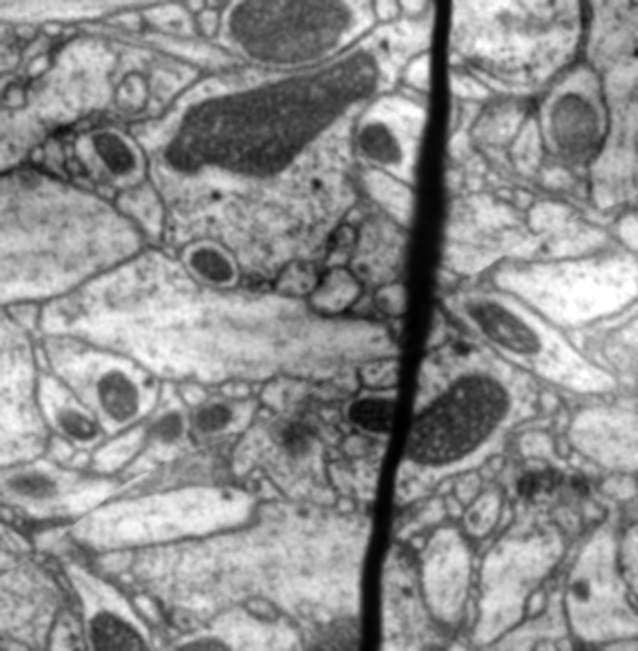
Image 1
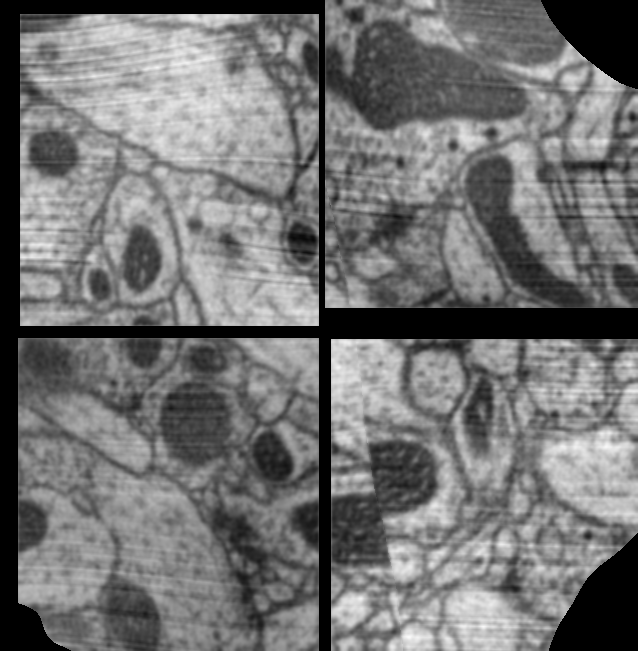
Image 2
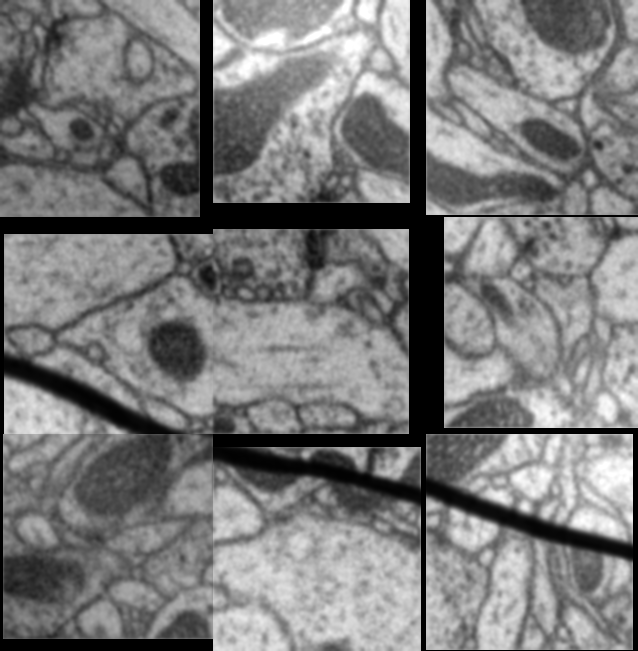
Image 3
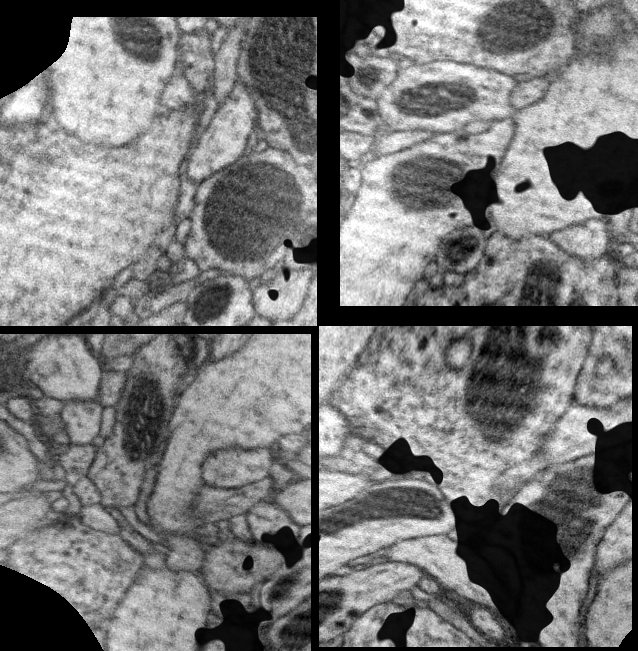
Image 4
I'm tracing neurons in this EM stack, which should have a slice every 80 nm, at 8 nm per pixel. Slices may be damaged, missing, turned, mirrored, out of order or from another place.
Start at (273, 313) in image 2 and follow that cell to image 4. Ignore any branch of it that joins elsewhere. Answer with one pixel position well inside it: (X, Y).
(410, 197)

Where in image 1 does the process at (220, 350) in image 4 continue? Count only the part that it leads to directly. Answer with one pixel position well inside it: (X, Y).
(389, 373)

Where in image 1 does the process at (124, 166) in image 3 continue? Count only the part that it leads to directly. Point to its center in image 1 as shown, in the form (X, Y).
(142, 205)

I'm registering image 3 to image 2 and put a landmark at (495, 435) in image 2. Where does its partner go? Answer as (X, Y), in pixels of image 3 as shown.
(539, 333)

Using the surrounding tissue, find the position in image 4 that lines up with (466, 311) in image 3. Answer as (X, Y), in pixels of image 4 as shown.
(237, 468)

